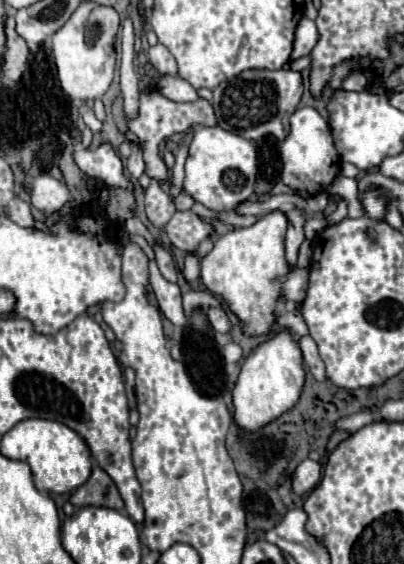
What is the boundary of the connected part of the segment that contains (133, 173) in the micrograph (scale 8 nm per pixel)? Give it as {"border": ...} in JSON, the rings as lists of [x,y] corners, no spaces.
{"border":[[[138,145],[132,149],[127,160],[126,169],[133,180],[137,180],[144,173],[145,163],[142,151]]]}

